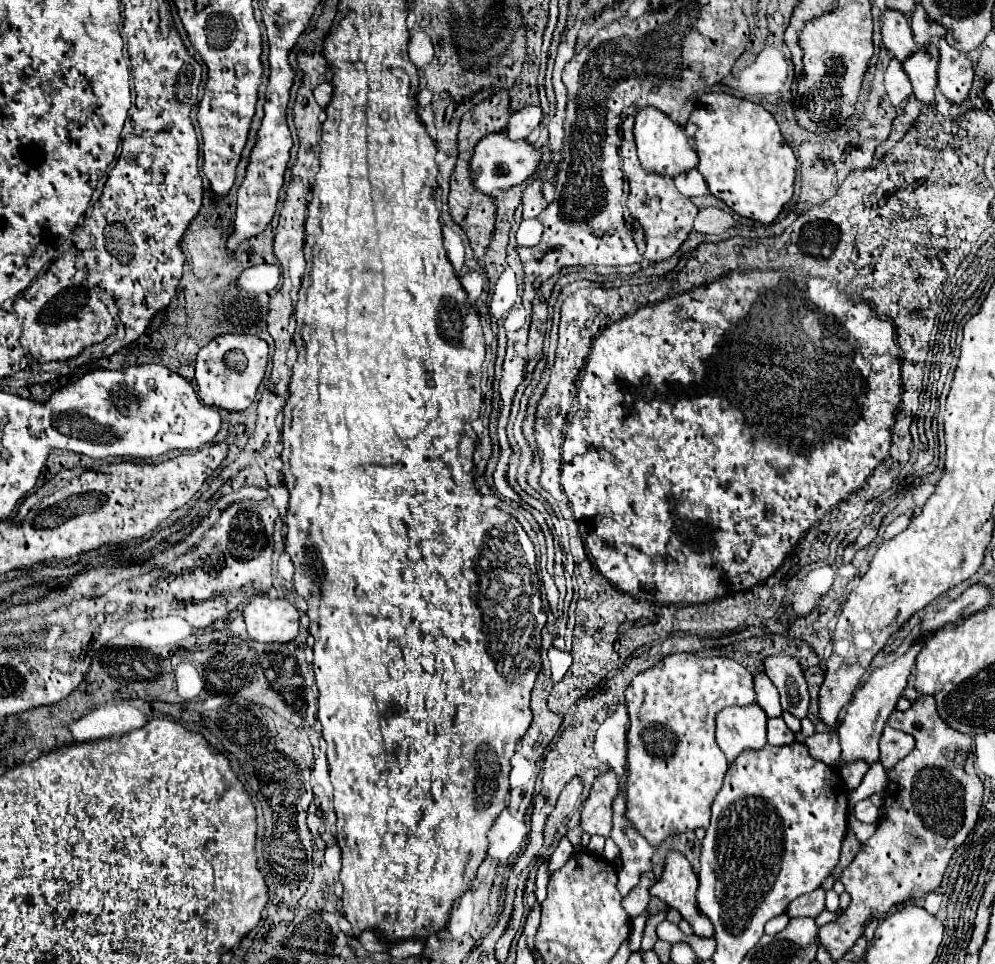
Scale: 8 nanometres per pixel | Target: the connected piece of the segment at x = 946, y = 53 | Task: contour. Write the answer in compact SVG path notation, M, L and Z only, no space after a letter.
M945 39L939 41L939 91L947 97L947 101L961 105L971 91L973 85L973 63L969 61L967 55L963 53L955 53L953 47L947 45Z

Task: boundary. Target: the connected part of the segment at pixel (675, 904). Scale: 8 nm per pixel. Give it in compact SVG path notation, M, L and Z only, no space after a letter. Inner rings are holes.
M669 851L661 879L651 887L651 895L659 897L667 907L677 909L699 937L713 937L713 923L697 905L697 875L691 863L679 851Z

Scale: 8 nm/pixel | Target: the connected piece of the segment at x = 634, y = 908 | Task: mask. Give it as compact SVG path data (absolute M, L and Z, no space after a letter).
M649 871L649 873L643 873L641 875L641 881L635 889L631 889L631 893L623 899L623 907L625 911L631 915L631 917L637 917L641 915L645 909L647 909L647 903L651 899L649 895L649 887L655 883L655 873Z

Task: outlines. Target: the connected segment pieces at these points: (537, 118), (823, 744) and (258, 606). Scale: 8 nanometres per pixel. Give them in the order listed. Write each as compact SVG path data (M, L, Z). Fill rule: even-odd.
M529 105L519 109L517 113L511 115L509 125L507 125L507 135L511 139L525 139L533 129L539 127L543 119L543 109L541 105Z
M815 733L805 739L805 745L809 747L813 759L819 759L827 765L837 765L837 755L839 755L837 733Z
M253 597L243 609L243 619L249 637L257 643L283 645L291 643L299 633L299 611L285 599Z

